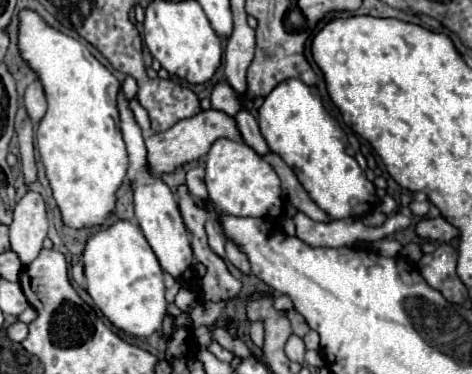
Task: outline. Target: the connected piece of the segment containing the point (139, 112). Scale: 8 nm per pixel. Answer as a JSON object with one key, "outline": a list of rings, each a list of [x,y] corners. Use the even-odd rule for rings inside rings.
{"outline":[[[132,99],[129,101],[129,107],[134,113],[134,117],[137,123],[140,125],[140,128],[145,134],[146,131],[151,130],[151,122],[148,116],[147,111],[140,105],[137,99]]]}

